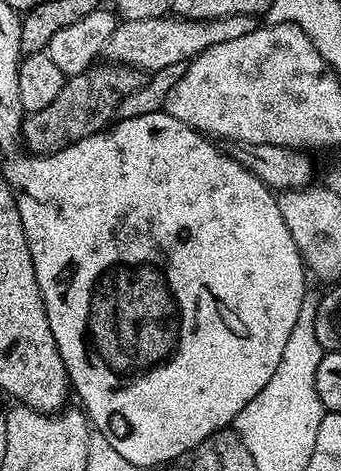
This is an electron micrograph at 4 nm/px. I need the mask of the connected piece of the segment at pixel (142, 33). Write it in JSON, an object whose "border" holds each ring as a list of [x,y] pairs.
{"border":[[[124,19],[117,22],[116,32],[110,37],[106,55],[113,64],[135,67],[144,73],[161,71],[166,65],[183,63],[200,55],[207,47],[219,43],[222,38],[219,19]]]}

